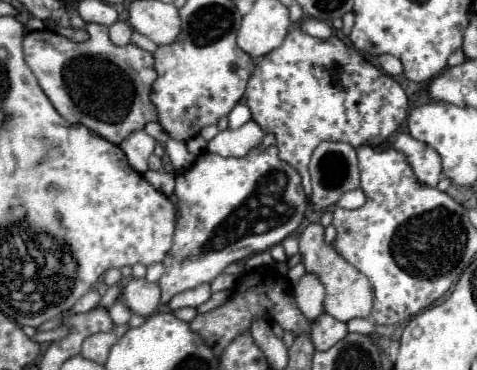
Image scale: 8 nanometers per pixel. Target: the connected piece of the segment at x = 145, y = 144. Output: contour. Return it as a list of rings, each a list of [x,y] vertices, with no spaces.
[[[134,131],[134,135],[128,135],[120,147],[124,151],[124,155],[128,157],[130,167],[134,167],[134,171],[138,173],[146,173],[148,171],[148,157],[154,151],[154,139],[150,135],[146,135],[144,131]]]

